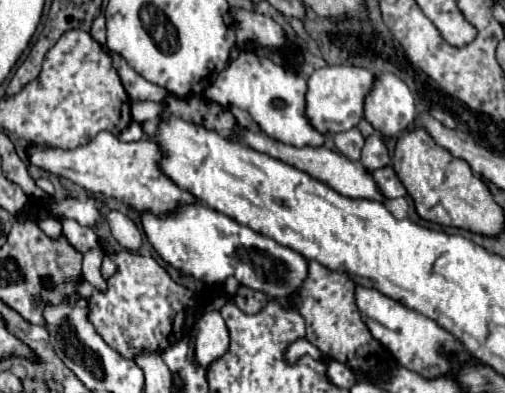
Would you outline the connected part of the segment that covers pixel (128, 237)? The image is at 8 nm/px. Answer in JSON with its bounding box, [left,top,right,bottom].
[105,211,143,251]

